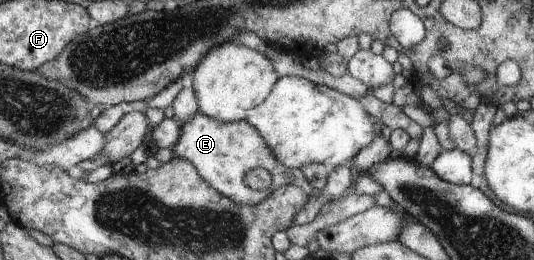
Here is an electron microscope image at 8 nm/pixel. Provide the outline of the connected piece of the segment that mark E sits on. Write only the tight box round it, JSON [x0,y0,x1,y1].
[171,110,314,204]

